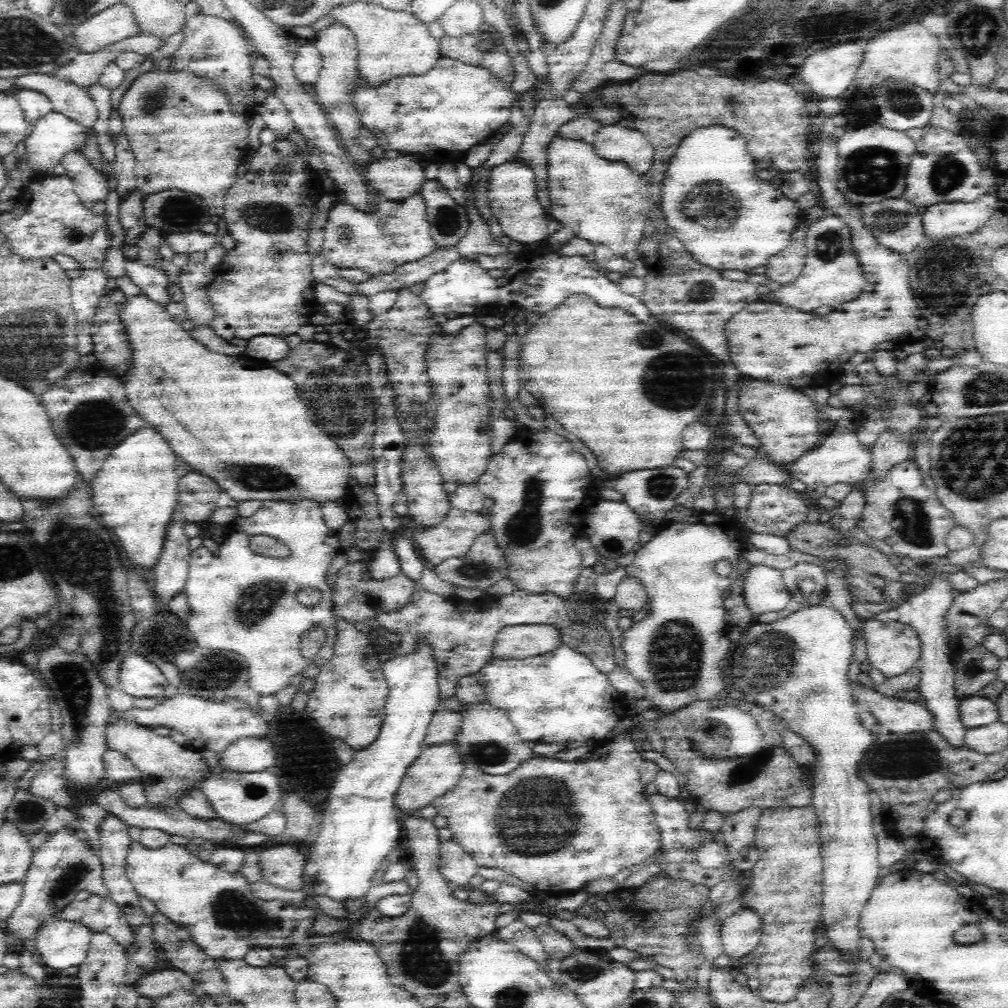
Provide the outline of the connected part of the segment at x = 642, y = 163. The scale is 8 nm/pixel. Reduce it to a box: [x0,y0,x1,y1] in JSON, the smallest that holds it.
[590,126,654,172]

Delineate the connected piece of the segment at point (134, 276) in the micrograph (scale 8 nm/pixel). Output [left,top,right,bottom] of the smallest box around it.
[125,259,170,306]

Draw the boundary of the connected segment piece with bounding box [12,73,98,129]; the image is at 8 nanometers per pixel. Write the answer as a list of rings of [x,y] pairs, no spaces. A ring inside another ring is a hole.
[[[26,74],[12,79],[17,89],[38,91],[48,97],[54,112],[71,118],[86,129],[93,129],[98,109],[86,88],[54,78],[51,74]]]

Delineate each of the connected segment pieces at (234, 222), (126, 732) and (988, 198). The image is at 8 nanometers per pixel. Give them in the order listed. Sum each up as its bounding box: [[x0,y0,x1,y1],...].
[[208,95,324,340],[106,717,210,804],[922,192,1004,238]]

